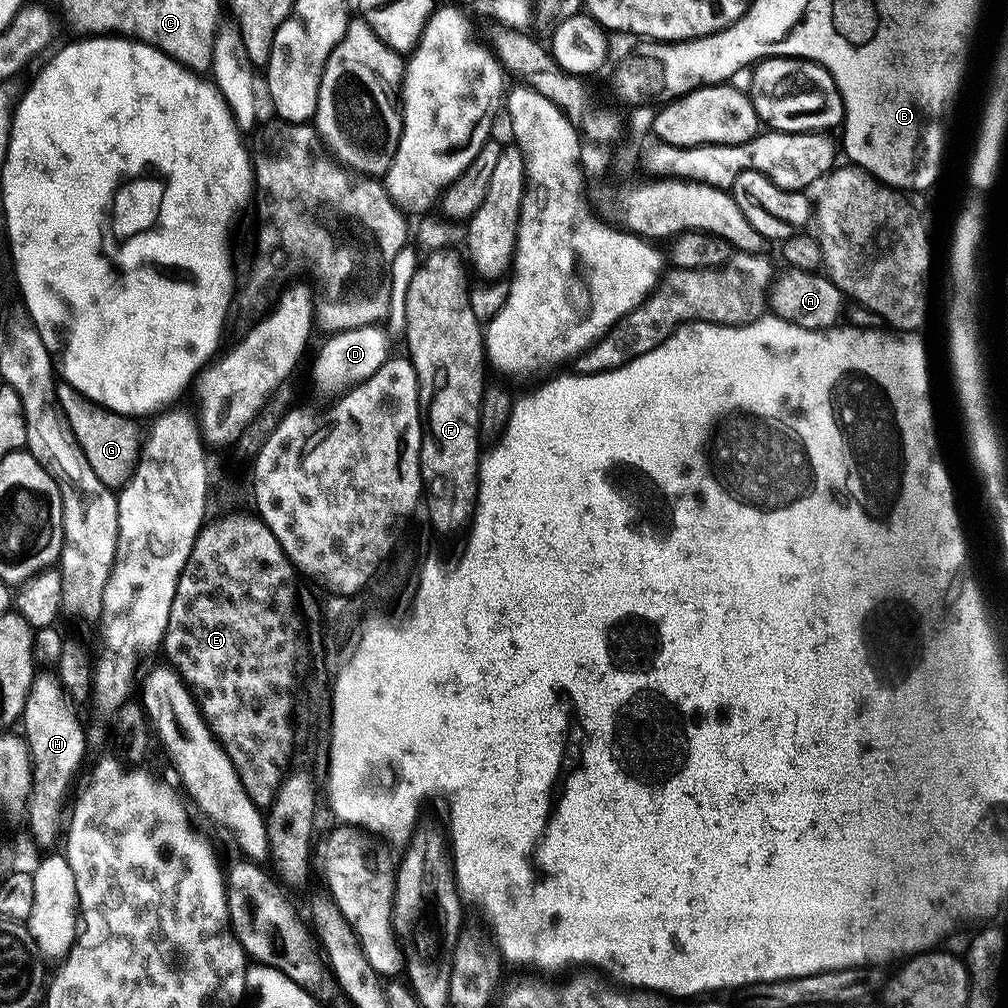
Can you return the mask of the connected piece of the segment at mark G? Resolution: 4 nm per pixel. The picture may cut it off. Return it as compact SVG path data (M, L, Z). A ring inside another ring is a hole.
M63 380L55 383L54 395L70 434L88 458L96 476L110 489L121 489L132 475L139 454L140 432L138 434L135 426L137 423L85 400L80 392Z

